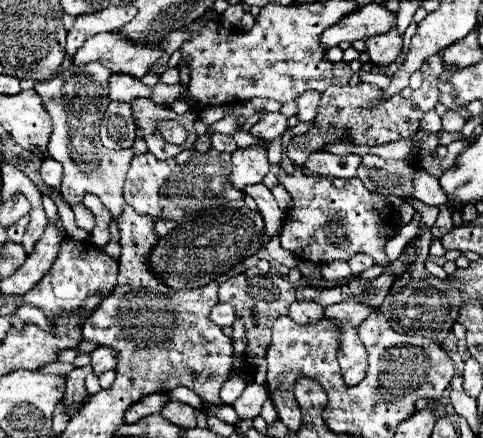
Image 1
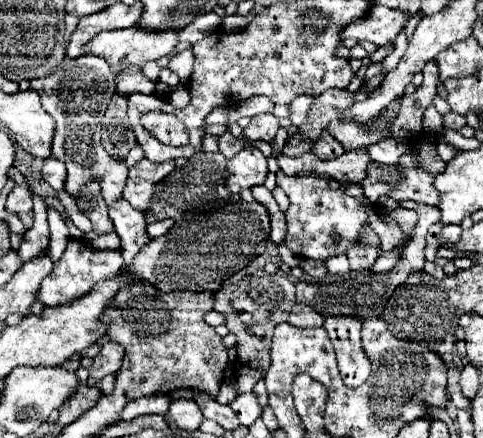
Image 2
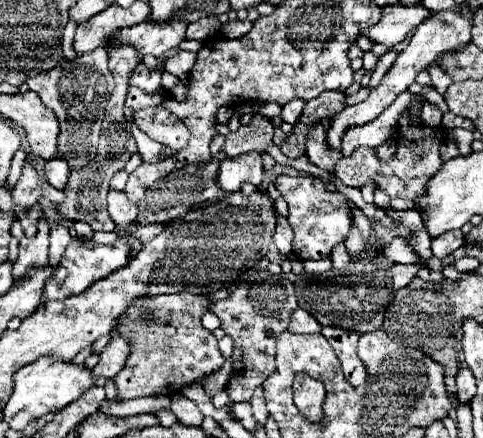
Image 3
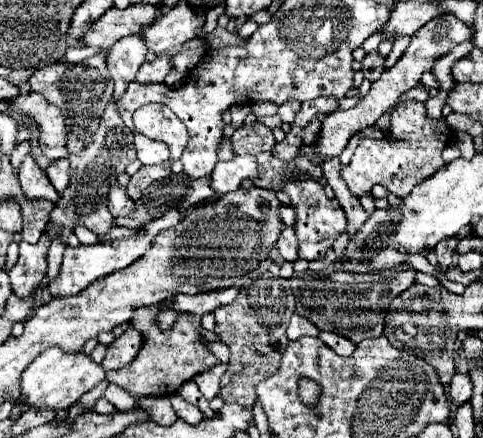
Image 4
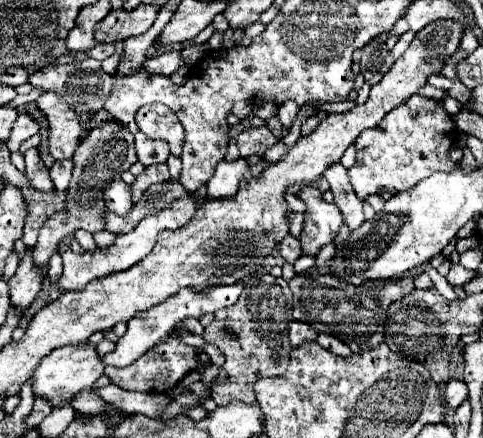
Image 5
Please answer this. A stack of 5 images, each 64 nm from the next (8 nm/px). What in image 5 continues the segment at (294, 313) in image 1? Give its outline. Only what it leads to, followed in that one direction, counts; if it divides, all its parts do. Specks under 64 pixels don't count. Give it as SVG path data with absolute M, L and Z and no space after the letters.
M292 322L290 324L290 342L294 348L298 348L300 344L316 340L316 336L318 336L318 332L304 322Z

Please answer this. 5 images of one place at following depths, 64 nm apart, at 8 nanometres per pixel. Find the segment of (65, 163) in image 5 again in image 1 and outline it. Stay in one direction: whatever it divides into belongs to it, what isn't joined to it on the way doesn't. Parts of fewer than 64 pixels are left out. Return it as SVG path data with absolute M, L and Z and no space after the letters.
M46 156L44 162L42 162L42 166L40 166L40 176L42 176L42 180L48 186L52 186L54 190L58 190L60 182L62 182L62 164L56 162L54 158Z

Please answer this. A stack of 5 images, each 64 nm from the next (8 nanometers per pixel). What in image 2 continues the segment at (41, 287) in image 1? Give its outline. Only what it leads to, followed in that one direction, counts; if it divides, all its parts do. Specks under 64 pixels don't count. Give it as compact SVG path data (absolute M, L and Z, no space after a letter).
M70 240L66 252L54 264L52 274L42 280L42 288L36 298L44 306L58 306L58 304L74 302L76 298L88 294L88 290L92 290L96 282L114 278L116 272L122 270L122 264L124 260L120 256L120 250L100 250L100 248L94 248L86 240Z

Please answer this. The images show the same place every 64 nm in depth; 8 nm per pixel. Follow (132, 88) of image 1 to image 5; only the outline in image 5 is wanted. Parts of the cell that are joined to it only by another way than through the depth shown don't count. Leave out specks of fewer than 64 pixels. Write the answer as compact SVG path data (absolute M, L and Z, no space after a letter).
M171 51L164 52L154 58L148 58L144 62L144 66L150 70L150 72L156 72L156 74L164 74L164 76L170 76L172 72L176 72L184 64L180 52Z

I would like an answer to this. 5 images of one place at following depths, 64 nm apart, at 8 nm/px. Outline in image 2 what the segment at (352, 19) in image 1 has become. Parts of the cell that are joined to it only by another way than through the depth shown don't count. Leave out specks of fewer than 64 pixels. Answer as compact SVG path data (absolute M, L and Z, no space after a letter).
M374 4L370 8L370 14L366 18L356 20L354 24L346 26L340 36L346 38L356 38L356 40L366 40L376 46L388 46L396 40L398 32L408 24L408 14L402 10L392 10L388 6Z

